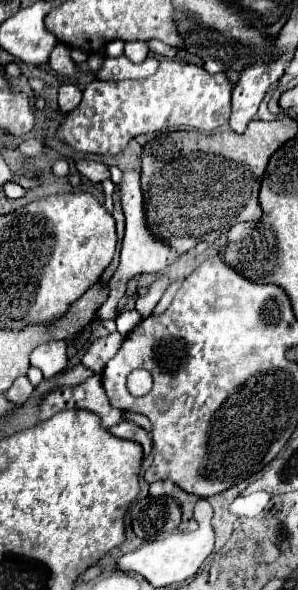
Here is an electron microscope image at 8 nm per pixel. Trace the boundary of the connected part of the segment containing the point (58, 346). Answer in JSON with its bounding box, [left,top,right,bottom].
[30,341,68,379]

